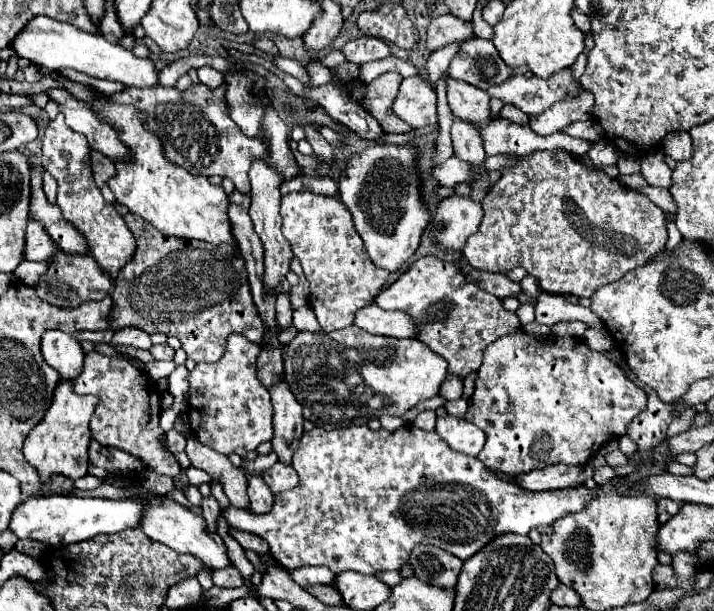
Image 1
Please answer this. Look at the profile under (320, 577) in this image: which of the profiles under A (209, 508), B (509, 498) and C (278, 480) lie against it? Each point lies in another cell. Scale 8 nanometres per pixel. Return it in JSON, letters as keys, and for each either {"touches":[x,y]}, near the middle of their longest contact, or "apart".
{"A":"apart","B":{"touches":[313,565]},"C":"apart"}

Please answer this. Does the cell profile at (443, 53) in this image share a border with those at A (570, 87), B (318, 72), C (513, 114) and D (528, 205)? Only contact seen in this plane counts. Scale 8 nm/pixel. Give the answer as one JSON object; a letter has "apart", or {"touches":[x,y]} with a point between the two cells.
{"A":"apart","B":"apart","C":"apart","D":"apart"}

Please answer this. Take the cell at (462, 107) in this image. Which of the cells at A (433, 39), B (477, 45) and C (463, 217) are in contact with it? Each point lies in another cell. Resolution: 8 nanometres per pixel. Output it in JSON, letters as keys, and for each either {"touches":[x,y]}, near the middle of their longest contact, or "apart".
{"A":"apart","B":{"touches":[466,82]},"C":"apart"}

